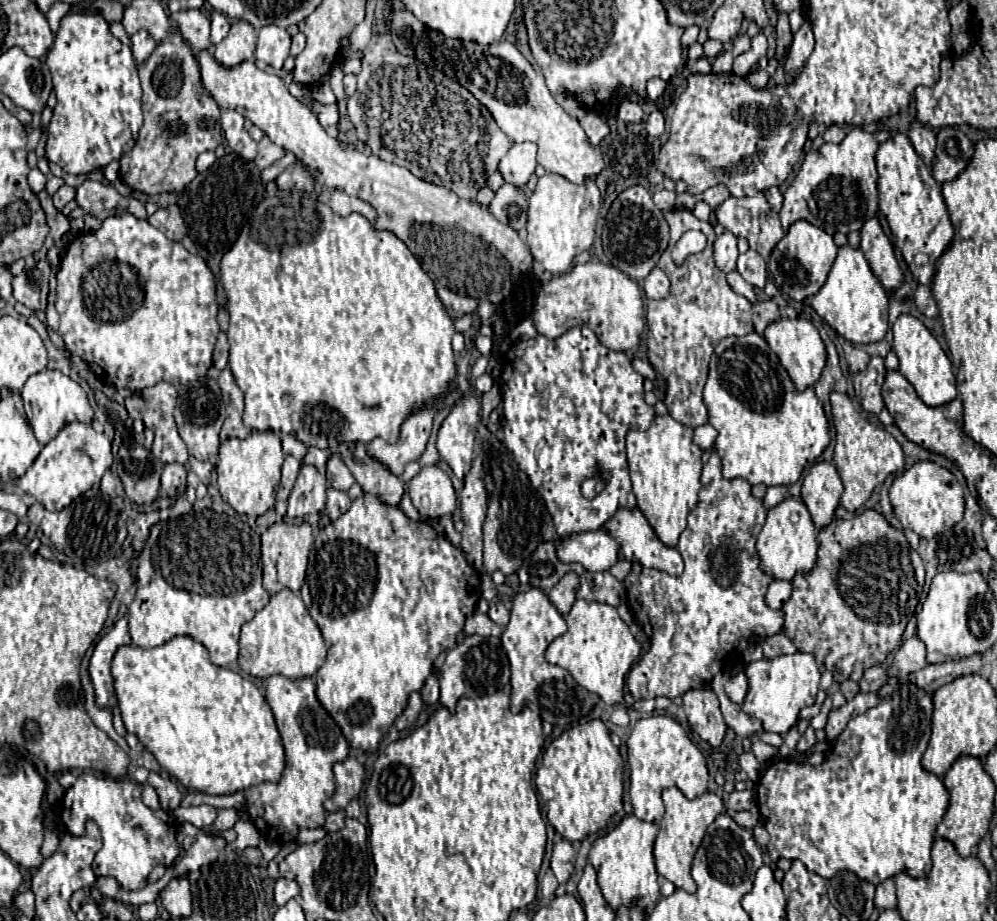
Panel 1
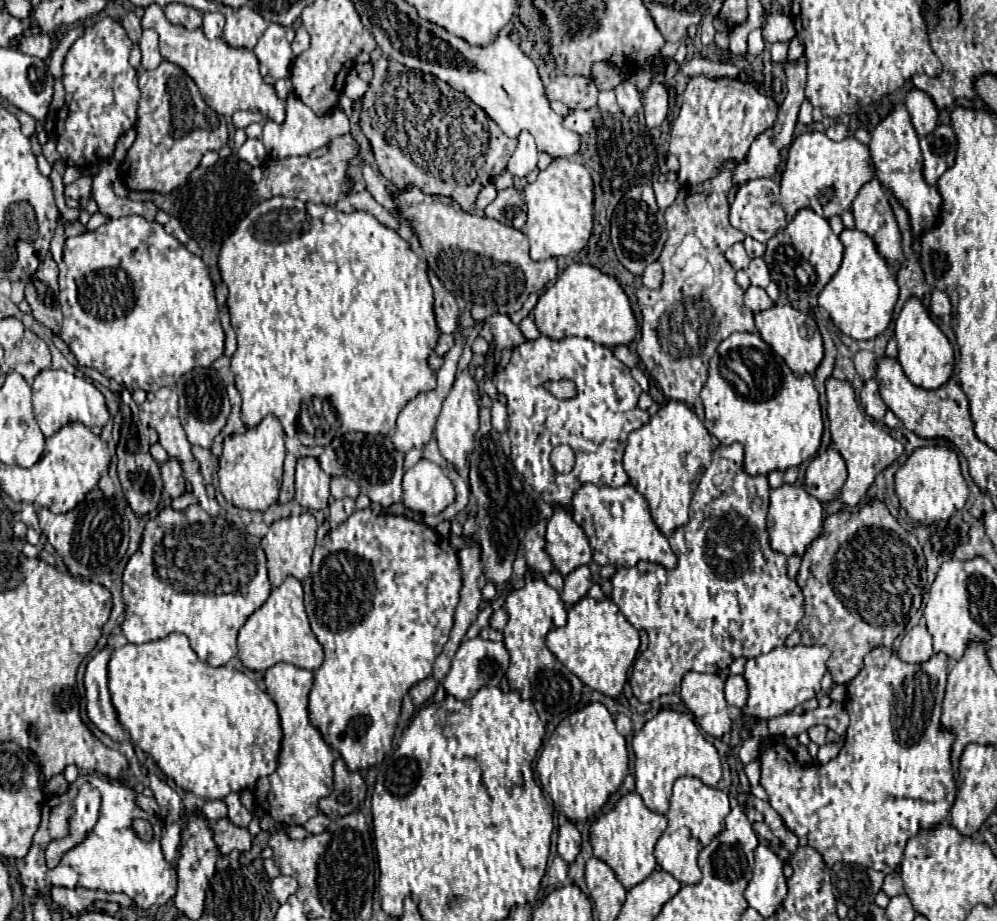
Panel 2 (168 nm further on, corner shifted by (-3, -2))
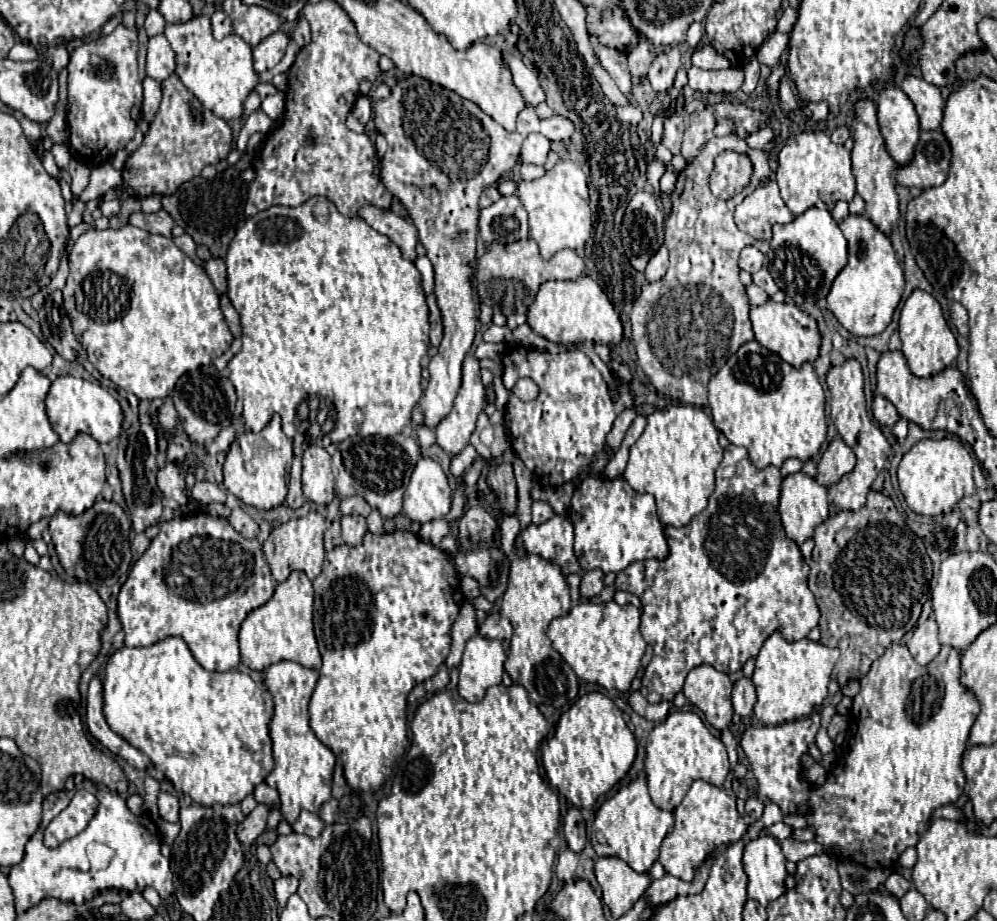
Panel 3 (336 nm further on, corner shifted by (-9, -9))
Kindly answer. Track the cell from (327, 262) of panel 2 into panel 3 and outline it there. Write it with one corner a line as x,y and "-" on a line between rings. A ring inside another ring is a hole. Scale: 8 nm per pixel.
312,197
306,203
298,207
268,207
260,211
258,215
250,217
242,229
234,235
230,241
228,253
224,257
226,261
226,283
228,283
228,297
242,319
242,349
228,361
228,379
236,387
236,395
242,401
242,417
246,429
260,433
266,423
270,421
272,413
278,413
282,417
282,429
284,433
294,439
296,433
304,435
304,441
310,445
328,447
330,443
340,443
354,435
382,435
392,437
400,433
406,425
410,425
412,407
422,397
420,387
420,359
428,353
430,341
428,341
428,307
426,307
426,295
422,291
422,279
420,271
414,263
406,261
400,253
400,249
382,233
372,229
366,221
360,217
344,217
338,213
336,205
328,201
326,197

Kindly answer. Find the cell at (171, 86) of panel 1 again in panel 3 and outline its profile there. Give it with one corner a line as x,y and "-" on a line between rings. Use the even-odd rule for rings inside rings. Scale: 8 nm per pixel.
170,75
162,81
162,93
164,99
150,123
150,131
144,135
142,145
128,157
122,171
124,191
136,199
152,193
172,195
184,181
198,177
206,165
226,159
232,149
232,129
228,123
212,111
206,111
202,103
184,87
178,75

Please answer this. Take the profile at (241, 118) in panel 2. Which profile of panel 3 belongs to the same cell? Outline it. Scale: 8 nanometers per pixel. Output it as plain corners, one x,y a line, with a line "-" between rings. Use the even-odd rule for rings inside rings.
278,91
274,95
266,95
262,99
262,111
270,117
270,119
280,119
284,115
284,93

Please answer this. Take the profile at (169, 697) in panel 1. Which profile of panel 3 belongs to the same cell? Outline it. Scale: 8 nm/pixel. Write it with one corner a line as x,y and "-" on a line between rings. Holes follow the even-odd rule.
166,637
150,647
122,647
118,649
106,663
106,669
104,669
104,679
102,679
102,687
104,687
104,717
110,725
110,729
114,729
120,737
124,737
130,745
134,745
136,749
144,751
152,765
162,771
166,775
166,779
172,781
177,792
182,792
184,795
190,795
190,799
198,805
204,805
204,807
212,807
212,805
234,805
234,803
240,803
246,795
250,795
254,791
256,785
260,785
268,773
274,769
274,759
272,759
272,741
270,741
270,735
268,735
268,723
272,719
272,713
274,713
274,705
272,705
272,695
262,689
258,683
252,681
250,675
246,673
240,673
238,669
232,669
232,671
224,671
224,673
218,673
218,671
206,671
200,667
200,663
192,657
190,649
186,647
184,639
182,637

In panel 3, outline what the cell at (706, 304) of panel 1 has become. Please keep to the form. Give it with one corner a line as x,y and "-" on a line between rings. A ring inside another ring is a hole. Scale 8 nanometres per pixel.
736,133
726,135
726,137
712,137
706,141
706,145
700,149
698,157
690,161
678,175
676,189
672,191
672,213
666,221
666,245
670,251
670,265
662,281
656,283
646,283
642,287
642,293
634,301
632,313
630,313
630,323
632,323
632,341
638,353
638,363
650,383
656,387
658,393
676,399
680,403
692,403
696,407
706,409
708,407
708,381
710,377
726,363
728,357
732,357
740,345
746,341
754,339
754,331
748,319
748,297
746,289
740,283
740,269
738,269
738,253
746,245
754,245
756,239
750,237
748,233
740,231
734,223
734,207
748,195
752,193
762,181
766,181
770,175
770,165
768,157
760,149
750,149
744,139
740,139
-
724,149
734,149
740,153
746,153
752,159
754,165
754,175
750,185
736,197
722,201
716,199
710,193
708,187
708,177
714,169
714,155
722,153

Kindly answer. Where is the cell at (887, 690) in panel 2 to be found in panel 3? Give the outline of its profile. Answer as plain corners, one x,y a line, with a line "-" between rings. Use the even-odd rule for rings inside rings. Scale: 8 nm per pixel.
892,643
888,645
888,649
884,651
882,657
878,657
870,671
860,679
860,693
854,697
854,705
852,705
852,715
850,715
850,739
848,739
848,751
842,753
840,761
836,763
834,769
828,771
828,779
824,785
820,787
812,787
804,775
802,775
802,765
800,765
801,757
808,753
809,745
815,741
815,735
821,725
820,713
812,713
808,715
806,719
798,719
798,721
790,721
790,723
782,723
782,725
774,725
774,727
766,727
766,725
760,725
760,727
748,727
742,735
742,749
750,761
750,769
758,781
758,789
760,789
760,795
764,795
766,799
770,799
772,803
776,803
784,813
802,813
806,815
806,821
814,827
814,833
816,833
816,841
822,843
822,845
828,845
832,849
836,849
840,853
840,857
848,857
856,863
862,863
870,869
876,869
876,867
892,867
894,861
900,857
900,853
906,849
906,847
914,847
920,839
920,835
926,831
928,827
928,821
930,821
930,815
936,807
942,807
942,805
948,805
948,803
954,803
962,791
964,791
964,785
966,785
966,779
964,779
964,773
962,773
962,767
960,767
960,761
962,761
962,753
968,745
968,735
970,735
970,727
974,725
976,721
976,715
980,711
980,703
976,699
976,695
966,689
962,683
960,683
960,653
958,649
950,649
948,645
942,645
942,651
938,653
938,657
934,657
934,661
930,661
928,665
918,665
912,657
910,657
910,651
906,649
906,645
902,643

